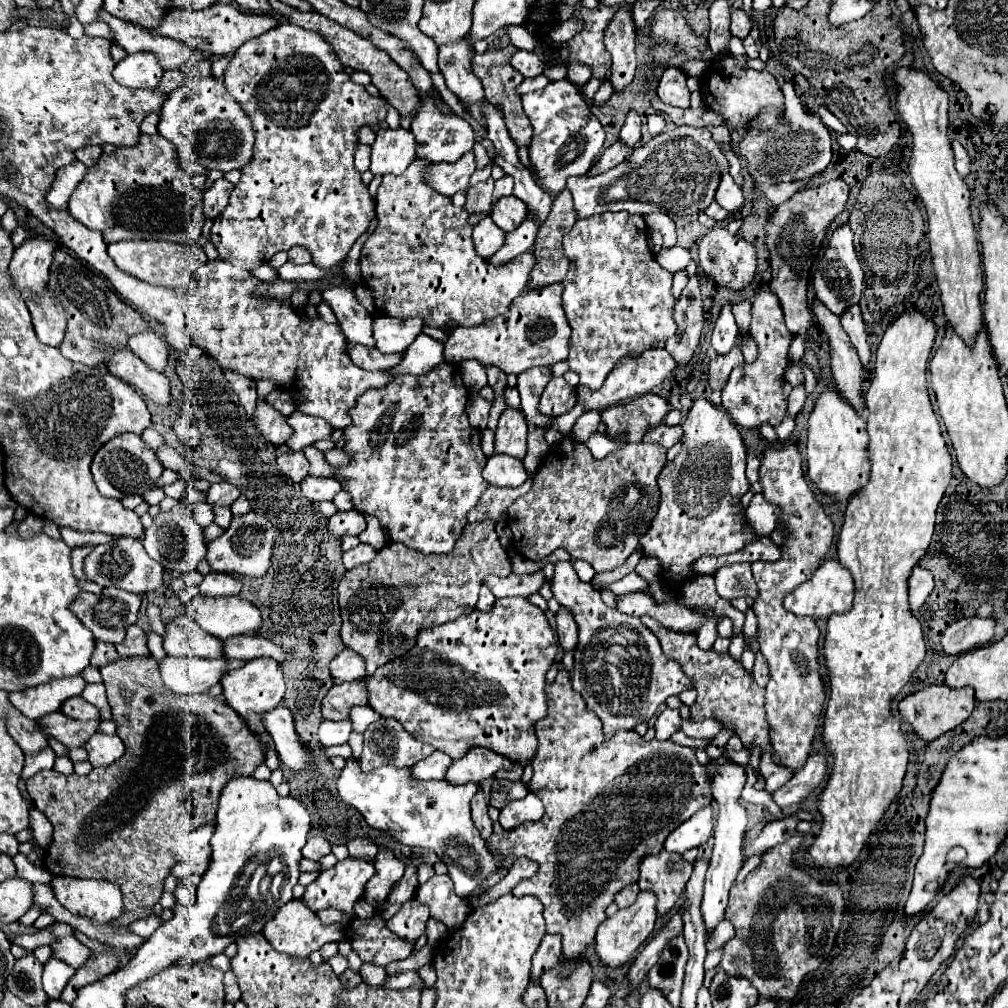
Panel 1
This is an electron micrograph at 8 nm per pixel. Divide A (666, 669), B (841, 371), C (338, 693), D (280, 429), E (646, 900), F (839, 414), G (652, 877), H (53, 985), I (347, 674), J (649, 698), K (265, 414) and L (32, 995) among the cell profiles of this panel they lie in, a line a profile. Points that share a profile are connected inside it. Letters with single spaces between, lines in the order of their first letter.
A J
B
C
D K
E
F
G
H
I
L

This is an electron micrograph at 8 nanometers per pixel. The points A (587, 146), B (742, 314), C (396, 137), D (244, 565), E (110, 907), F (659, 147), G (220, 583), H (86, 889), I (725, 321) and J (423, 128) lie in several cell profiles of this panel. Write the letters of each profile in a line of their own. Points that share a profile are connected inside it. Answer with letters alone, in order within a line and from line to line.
A
B
C
D
E H
F
G
I
J

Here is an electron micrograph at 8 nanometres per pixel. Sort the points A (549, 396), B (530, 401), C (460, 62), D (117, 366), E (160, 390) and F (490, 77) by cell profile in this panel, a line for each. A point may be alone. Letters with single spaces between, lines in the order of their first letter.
A
B
C
D E
F

